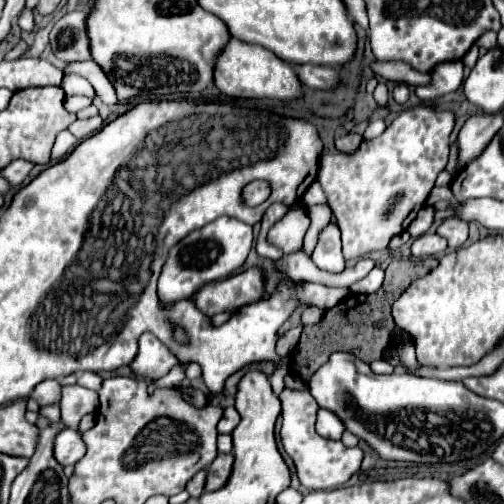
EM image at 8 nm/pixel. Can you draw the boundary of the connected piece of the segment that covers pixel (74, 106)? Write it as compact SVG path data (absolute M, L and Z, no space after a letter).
M67 96L64 100L64 107L69 110L69 112L79 112L91 105L91 100L85 98L85 96Z

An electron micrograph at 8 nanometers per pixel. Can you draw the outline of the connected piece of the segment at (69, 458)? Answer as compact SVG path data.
M65 428L55 438L55 458L61 466L75 464L85 456L85 442L79 430Z

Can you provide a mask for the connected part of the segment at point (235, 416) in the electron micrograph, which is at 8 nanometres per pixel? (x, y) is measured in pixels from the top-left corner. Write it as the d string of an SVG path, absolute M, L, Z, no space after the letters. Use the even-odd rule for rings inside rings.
M229 406L229 408L225 408L223 418L217 424L217 430L219 430L219 434L231 434L237 428L237 424L239 424L239 412L235 410L235 406Z

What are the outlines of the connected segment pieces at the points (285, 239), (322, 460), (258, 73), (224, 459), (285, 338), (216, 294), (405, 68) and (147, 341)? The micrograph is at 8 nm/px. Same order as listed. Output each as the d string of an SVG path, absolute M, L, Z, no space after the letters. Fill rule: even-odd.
M293 210L279 220L268 232L268 241L279 247L284 255L299 252L303 248L303 238L309 228L307 212Z
M285 388L281 394L281 442L285 452L291 456L299 482L309 490L327 490L327 488L339 488L343 486L361 466L363 450L361 448L347 448L341 442L333 442L327 438L321 438L315 432L315 414L317 414L317 402L309 394L309 390L293 390Z
M229 38L225 48L217 54L215 66L213 66L213 84L227 96L239 96L239 98L277 98L277 100L289 100L301 96L301 82L293 70L291 64L285 64L285 60L273 56L273 52L265 48L257 48L253 44L245 44L243 40Z
M219 454L213 460L213 464L209 466L205 490L207 492L213 492L213 490L219 490L221 486L225 486L227 480L229 480L231 468L233 468L233 454Z
M297 326L297 328L291 328L289 332L285 332L279 340L277 340L277 354L279 356L289 356L293 352L293 346L297 344L299 336L301 336L301 330L303 326Z
M249 268L241 274L203 286L195 296L195 306L205 316L235 312L241 306L259 302L265 294L265 276L261 268Z
M375 60L371 64L371 70L377 76L381 76L385 80L393 80L393 82L403 82L403 84L413 84L413 86L429 84L429 74L409 68L409 64L405 64L403 60L389 60L389 62Z
M145 332L139 336L139 352L129 368L135 376L159 380L177 364L179 360L169 352L169 348L165 348L165 344L161 344L161 340L157 340L151 332Z

